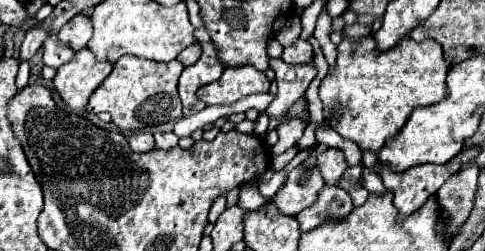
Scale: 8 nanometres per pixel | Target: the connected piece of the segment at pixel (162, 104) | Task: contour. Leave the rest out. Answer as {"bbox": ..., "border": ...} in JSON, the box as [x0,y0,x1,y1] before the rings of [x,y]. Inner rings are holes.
{"bbox":[89,56,183,130],"border":[[[121,56],[113,64],[113,72],[97,88],[97,94],[89,100],[89,112],[109,112],[111,124],[119,130],[143,130],[149,126],[159,126],[171,120],[181,118],[181,98],[177,94],[177,80],[181,76],[183,64],[177,60],[171,62],[153,62],[137,56]]]}

